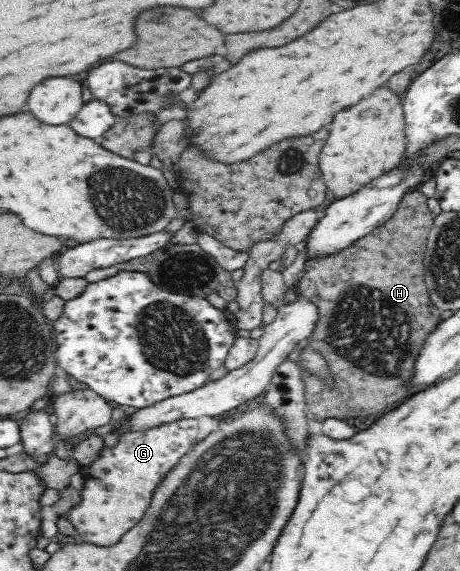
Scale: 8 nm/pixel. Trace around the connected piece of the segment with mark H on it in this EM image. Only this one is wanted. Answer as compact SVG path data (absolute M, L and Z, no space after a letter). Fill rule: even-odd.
M420 189L406 192L397 205L395 214L372 234L362 237L336 257L304 265L305 272L296 291L314 304L318 304L320 308L317 328L306 342L326 358L336 380L336 389L329 389L325 383L302 369L302 380L306 384L304 397L307 418L322 422L328 418L348 419L375 413L386 414L386 411L416 394L417 390L410 385L410 381L413 381L416 375L418 355L429 333L432 333L439 324L440 314L443 312L432 302L430 292L424 283L423 259L427 248L427 235L435 218L426 201ZM406 223L414 223L416 237L404 235L402 227Z

